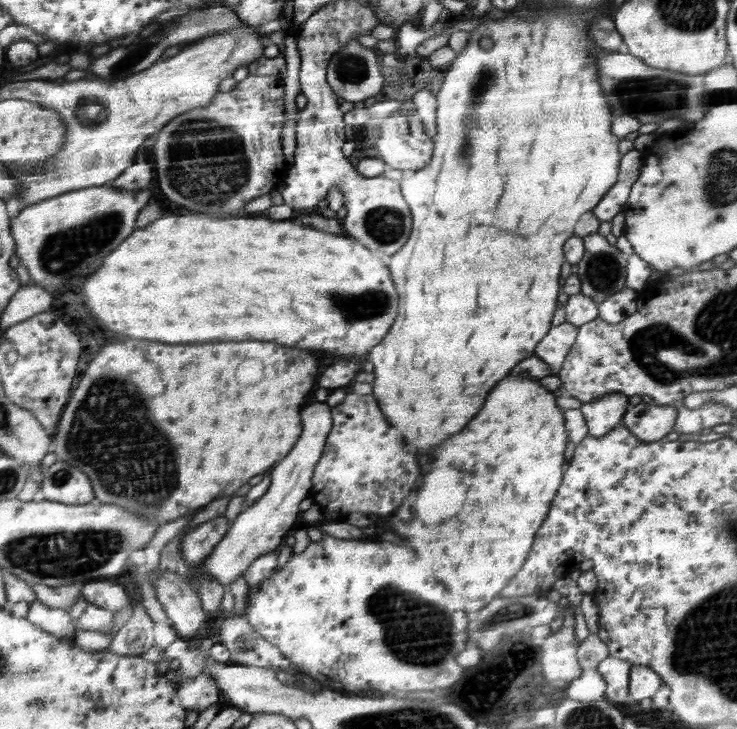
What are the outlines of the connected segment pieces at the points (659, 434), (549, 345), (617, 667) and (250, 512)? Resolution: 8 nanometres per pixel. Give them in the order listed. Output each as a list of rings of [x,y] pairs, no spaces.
[[[654,402],[627,409],[623,425],[631,429],[640,440],[654,442],[665,440],[673,431],[679,410],[672,406],[658,406]]]
[[[565,321],[551,328],[536,348],[536,357],[548,364],[552,375],[557,375],[562,369],[564,359],[570,353],[574,341],[576,341],[577,330],[577,326]]]
[[[609,655],[598,663],[598,672],[603,676],[607,684],[605,696],[612,703],[624,703],[629,695],[630,671],[633,667],[631,662],[620,660]]]
[[[314,402],[304,408],[304,436],[300,436],[300,444],[292,448],[292,452],[276,464],[272,470],[272,488],[264,494],[264,500],[258,500],[250,508],[242,510],[237,519],[233,522],[231,530],[226,538],[216,547],[214,554],[199,566],[210,578],[219,580],[224,586],[229,588],[240,576],[243,576],[251,564],[260,556],[276,550],[284,536],[292,530],[296,518],[298,518],[298,504],[306,498],[310,490],[310,480],[312,472],[322,456],[324,445],[334,424],[334,414],[332,408],[324,402]]]

